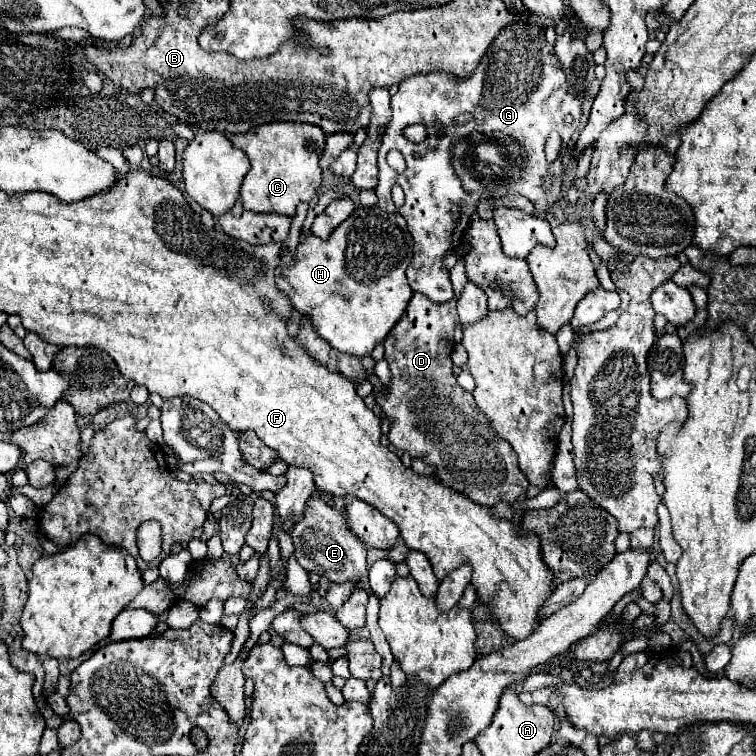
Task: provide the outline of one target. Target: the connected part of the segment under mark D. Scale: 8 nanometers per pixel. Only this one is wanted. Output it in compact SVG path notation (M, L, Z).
M413 293L403 317L383 341L391 381L385 393L373 391L377 405L391 421L389 441L413 459L435 467L435 479L473 503L491 507L497 501L513 503L529 487L517 467L513 447L491 431L489 419L477 409L475 399L453 375L451 351L457 321L455 299L433 303L423 293Z

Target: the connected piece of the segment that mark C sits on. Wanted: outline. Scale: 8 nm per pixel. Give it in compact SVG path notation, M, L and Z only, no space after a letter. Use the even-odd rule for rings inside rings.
M275 121L275 123L265 123L253 131L247 131L243 135L227 135L231 137L231 143L239 147L241 151L247 153L251 161L251 169L241 185L241 201L247 211L253 213L277 213L285 217L295 215L295 207L301 201L311 201L321 185L321 167L319 167L319 157L323 155L323 143L325 143L325 133L321 127L309 125L309 123L287 123L287 121Z

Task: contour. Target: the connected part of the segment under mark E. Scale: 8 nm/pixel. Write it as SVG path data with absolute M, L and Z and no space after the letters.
M313 489L313 493L309 495L303 519L293 526L291 537L295 545L295 559L305 571L315 571L319 575L325 575L333 583L357 577L361 581L359 587L363 587L367 575L367 559L365 559L367 547L349 531L345 517L323 501L321 491Z

